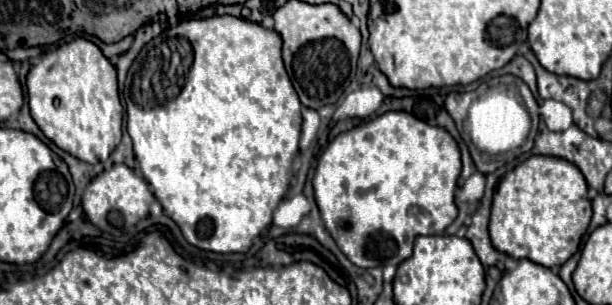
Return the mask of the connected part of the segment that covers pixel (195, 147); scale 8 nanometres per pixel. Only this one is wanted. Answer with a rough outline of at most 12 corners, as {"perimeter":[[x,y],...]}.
{"perimeter":[[281,34],[143,46],[127,132],[189,244],[247,252],[289,188]]}

